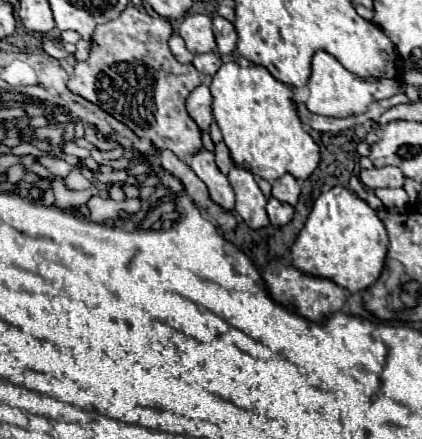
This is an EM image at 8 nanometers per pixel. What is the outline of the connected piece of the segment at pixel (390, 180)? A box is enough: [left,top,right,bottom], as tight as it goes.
[360,167,406,189]

